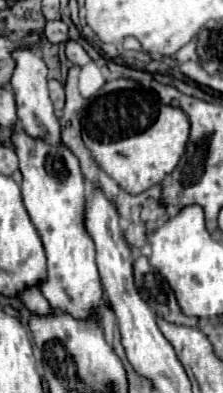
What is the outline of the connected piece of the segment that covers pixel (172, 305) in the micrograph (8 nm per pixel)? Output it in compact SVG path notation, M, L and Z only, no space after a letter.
M139 256L135 260L135 284L143 300L157 312L161 314L167 322L173 324L183 324L183 326L197 326L199 318L195 316L185 316L175 300L173 290L165 282L165 278L149 264L145 256Z

